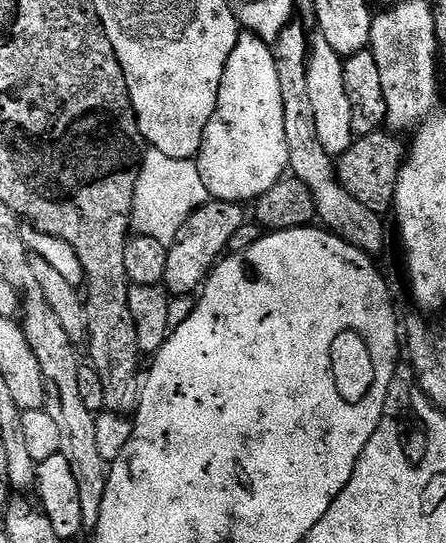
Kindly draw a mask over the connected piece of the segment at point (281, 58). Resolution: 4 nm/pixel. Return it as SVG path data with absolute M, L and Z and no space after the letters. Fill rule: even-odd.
M290 22L281 33L279 40L273 45L277 78L281 80L281 101L285 105L285 141L289 149L289 171L294 178L300 179L310 189L315 202L315 213L318 222L337 237L349 241L349 245L353 245L375 257L378 256L378 251L382 249L383 242L387 239L387 231L383 228L385 219L384 216L365 209L365 205L361 205L361 201L357 201L357 197L353 197L341 186L337 178L336 160L325 149L325 145L321 145L321 141L317 141L317 121L313 121L313 105L309 101L309 81L307 80L309 38L307 39L307 35L303 30L305 30L305 27L302 22Z

